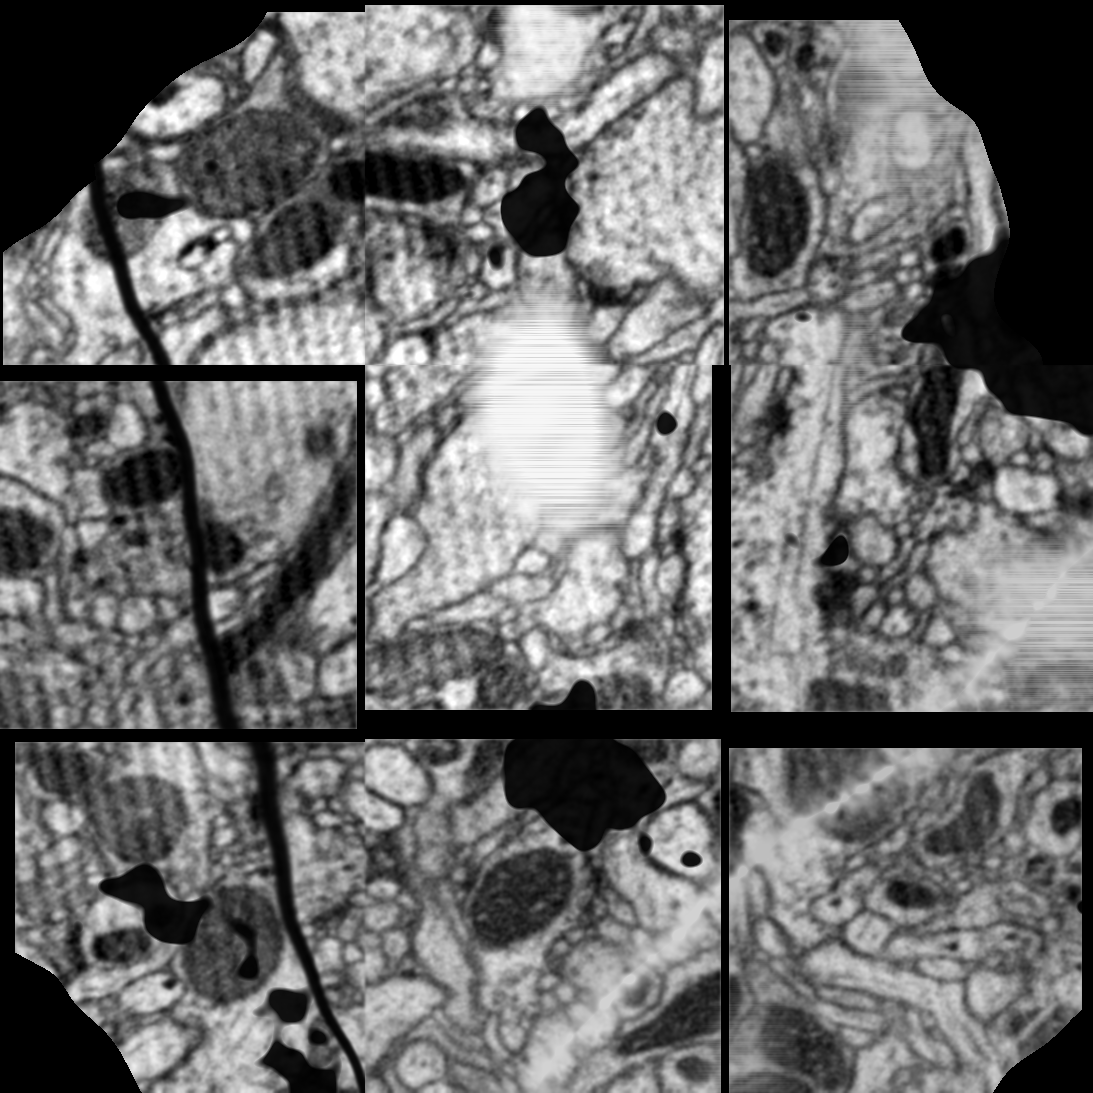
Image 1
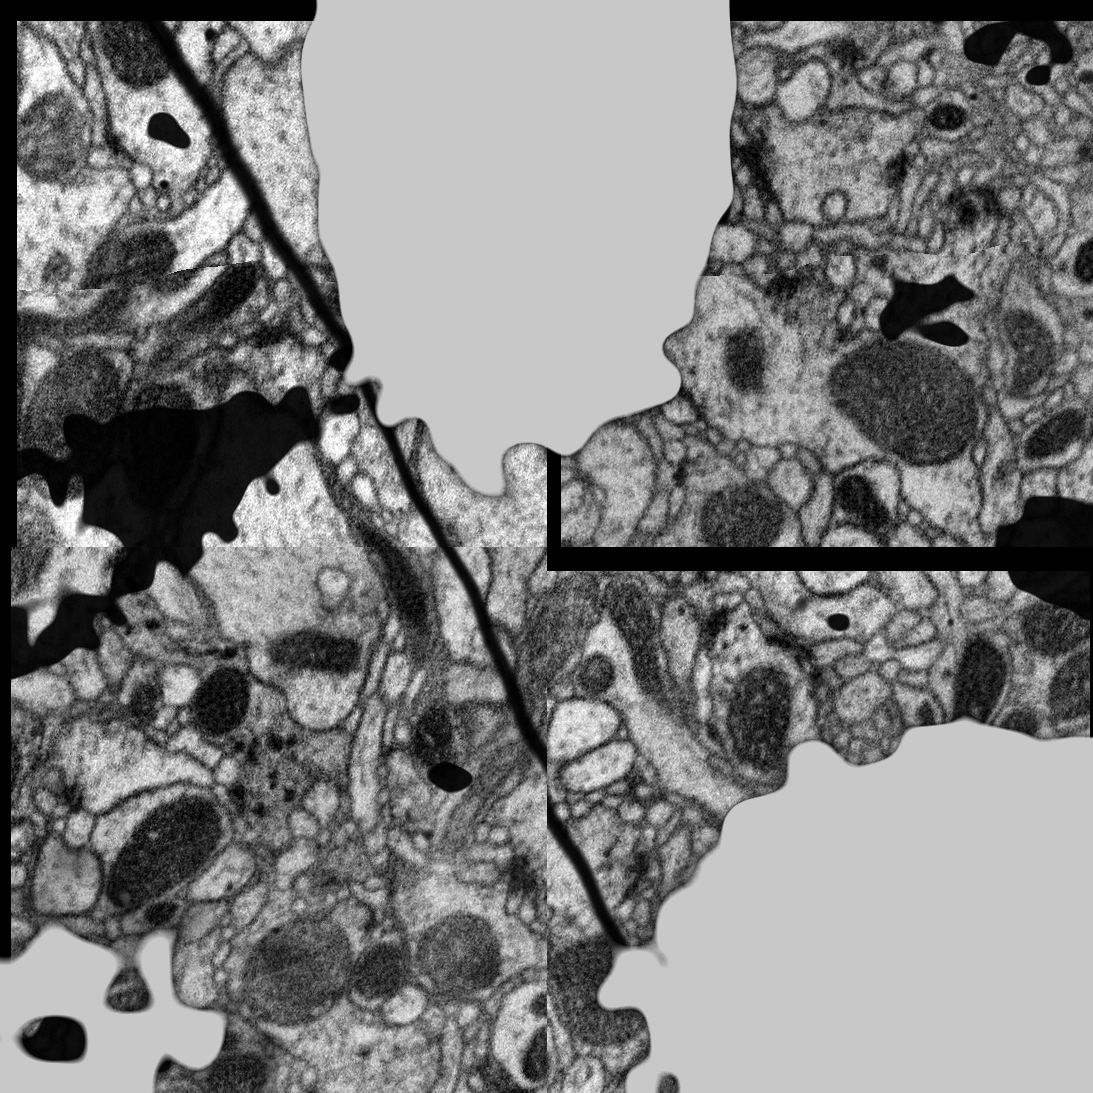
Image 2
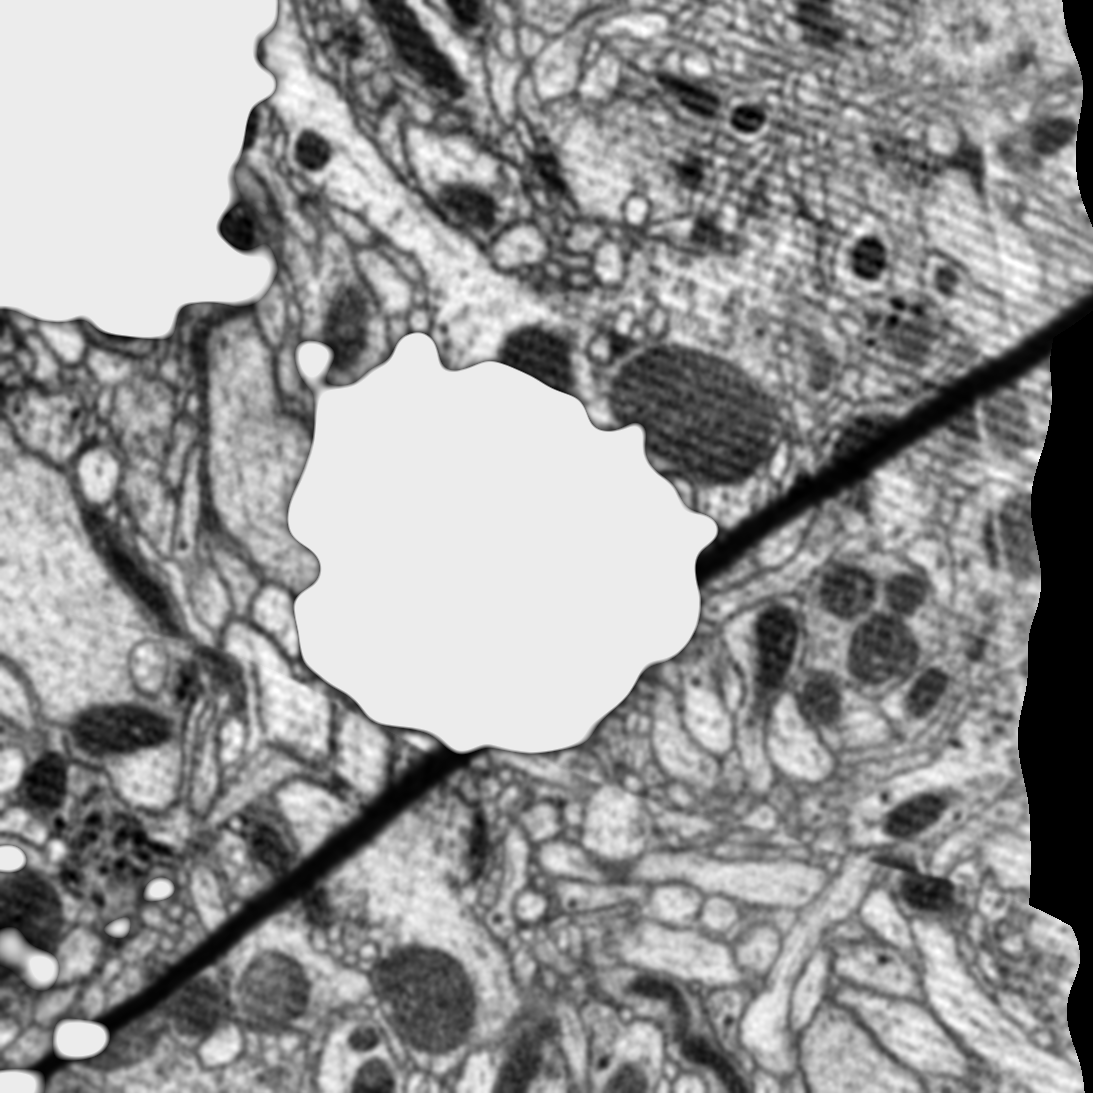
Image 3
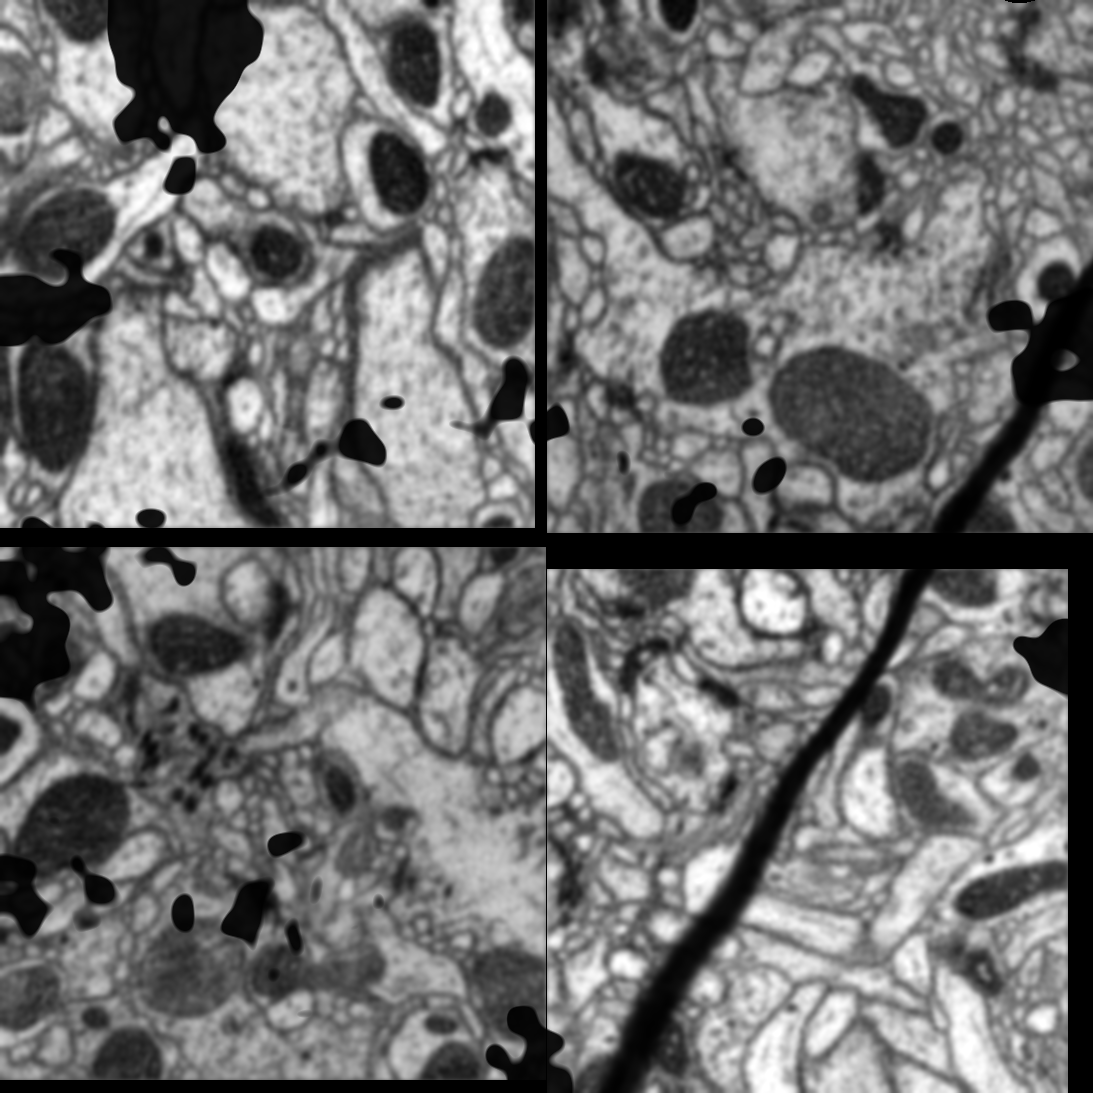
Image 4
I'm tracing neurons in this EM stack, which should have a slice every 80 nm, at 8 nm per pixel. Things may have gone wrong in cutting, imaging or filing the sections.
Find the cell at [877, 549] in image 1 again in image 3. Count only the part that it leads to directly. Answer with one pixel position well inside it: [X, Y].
[525, 244]

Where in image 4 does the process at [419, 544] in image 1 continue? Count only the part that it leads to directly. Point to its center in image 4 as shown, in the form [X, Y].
[415, 577]

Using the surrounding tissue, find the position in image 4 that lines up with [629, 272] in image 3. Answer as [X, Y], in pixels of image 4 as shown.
[807, 272]

